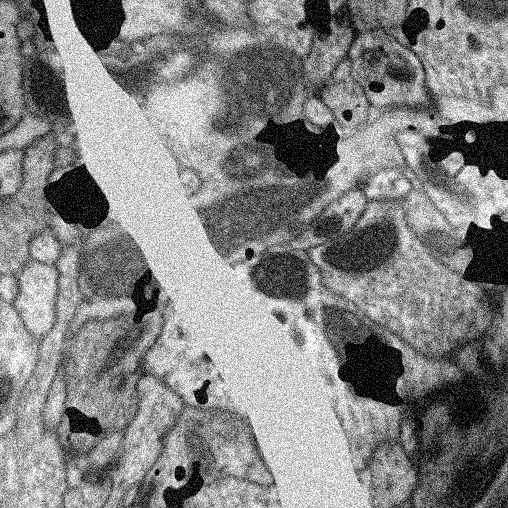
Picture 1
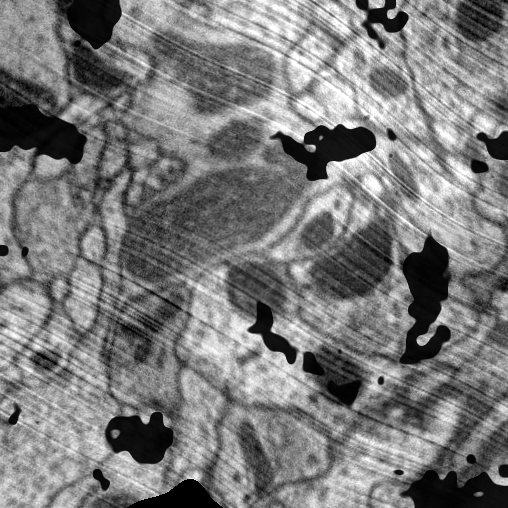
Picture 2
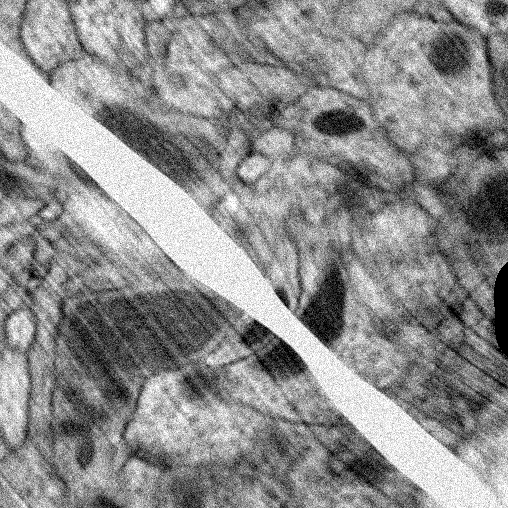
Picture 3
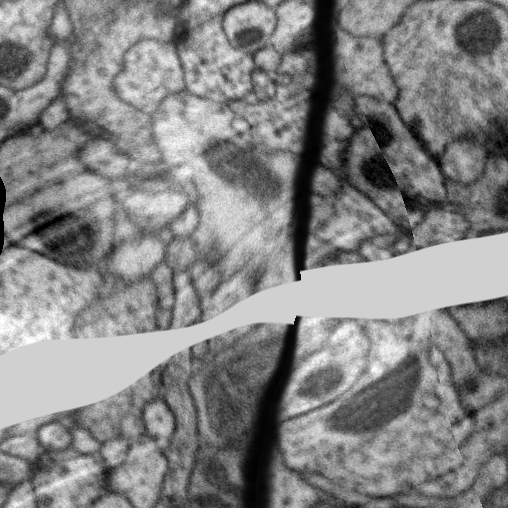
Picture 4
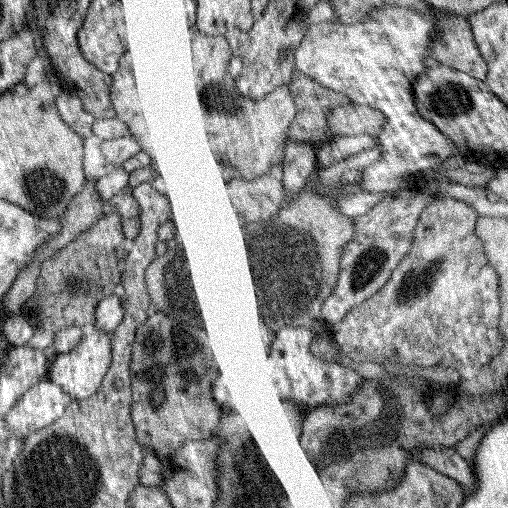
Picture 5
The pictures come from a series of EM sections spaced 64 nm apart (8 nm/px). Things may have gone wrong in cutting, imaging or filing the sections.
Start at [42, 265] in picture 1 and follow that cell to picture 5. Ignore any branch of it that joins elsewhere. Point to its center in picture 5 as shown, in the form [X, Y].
[81, 371]

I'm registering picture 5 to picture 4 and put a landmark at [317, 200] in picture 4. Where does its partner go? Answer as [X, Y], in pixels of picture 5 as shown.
[369, 146]

